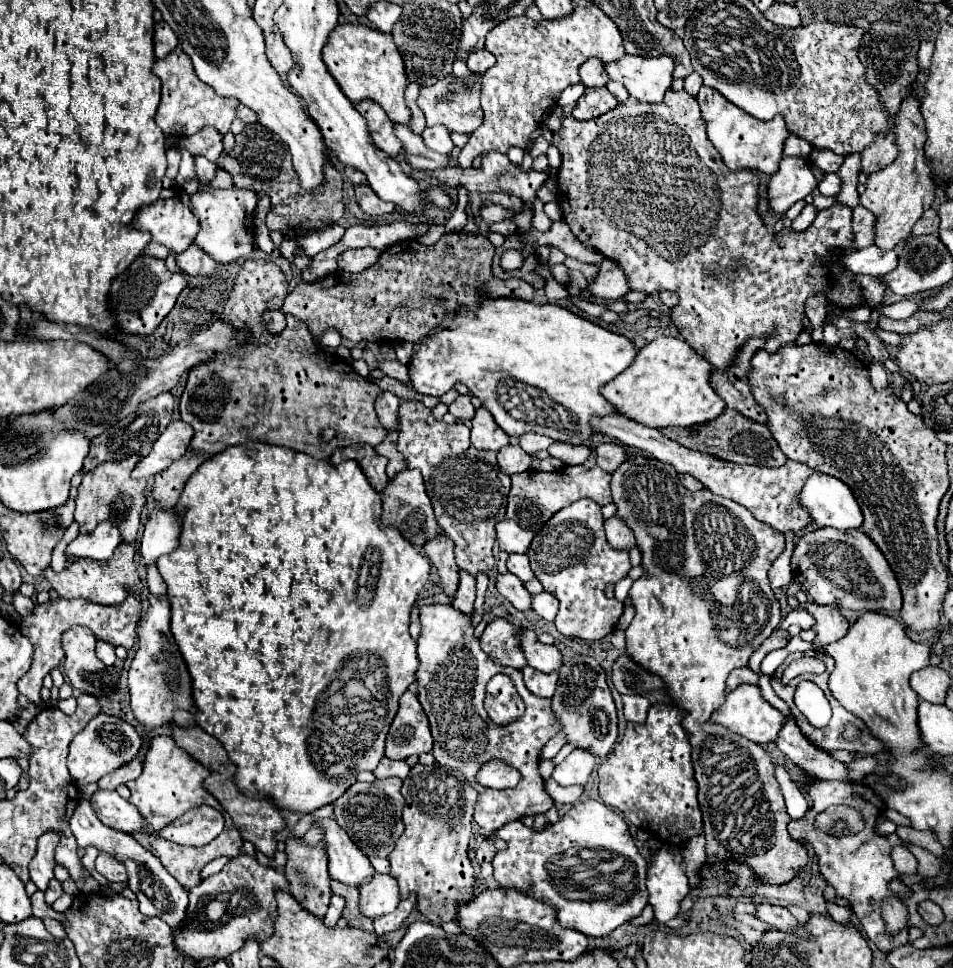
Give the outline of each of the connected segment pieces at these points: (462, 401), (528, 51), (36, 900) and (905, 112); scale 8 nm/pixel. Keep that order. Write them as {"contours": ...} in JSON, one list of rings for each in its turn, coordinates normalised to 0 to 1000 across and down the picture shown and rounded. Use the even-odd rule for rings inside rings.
{"contours":[[[[483,408],[483,410],[478,410],[478,414],[474,416],[474,418],[470,418],[470,425],[476,429],[476,431],[481,431],[481,433],[495,433],[497,431],[497,418],[493,416],[493,410],[491,408]]],[[[609,5],[598,15],[581,22],[560,24],[550,15],[535,18],[510,36],[510,51],[520,59],[520,67],[506,80],[504,108],[508,125],[485,152],[483,173],[495,173],[497,162],[506,156],[531,158],[537,150],[552,154],[556,137],[567,131],[573,113],[586,104],[594,90],[609,84],[607,69],[615,61],[627,59],[632,65],[640,65],[655,57],[648,28],[627,7]]],[[[38,920],[34,927],[31,927],[31,933],[34,933],[34,941],[36,941],[36,947],[52,947],[59,950],[67,949],[66,943],[61,943],[52,937],[52,935],[48,935],[48,931],[46,931],[46,923],[44,920]]],[[[955,98],[942,117],[940,125],[940,150],[942,150],[942,162],[921,179],[911,181],[909,197],[902,201],[902,212],[907,212],[917,224],[917,253],[925,259],[938,257],[944,249],[949,249],[955,241],[959,230],[967,224],[967,220],[978,212],[980,206],[980,185],[978,175],[972,170],[970,160],[970,148],[972,148],[972,135],[970,135],[970,123],[965,119],[965,102]]]]}

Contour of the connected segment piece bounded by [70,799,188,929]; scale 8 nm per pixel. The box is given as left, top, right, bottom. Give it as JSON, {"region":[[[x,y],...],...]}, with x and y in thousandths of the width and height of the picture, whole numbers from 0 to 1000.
{"region":[[[84,825],[80,838],[73,846],[73,856],[76,856],[76,863],[80,865],[82,875],[99,873],[101,877],[120,883],[126,892],[132,894],[134,908],[136,908],[136,918],[143,923],[145,933],[147,933],[147,941],[151,945],[166,947],[166,949],[174,951],[180,960],[191,960],[191,951],[195,947],[195,935],[197,935],[197,920],[191,914],[187,914],[187,910],[183,906],[178,906],[178,902],[174,902],[170,892],[157,879],[153,879],[134,861],[113,856],[111,852],[107,852],[103,848],[103,844],[99,842],[92,825]]]}

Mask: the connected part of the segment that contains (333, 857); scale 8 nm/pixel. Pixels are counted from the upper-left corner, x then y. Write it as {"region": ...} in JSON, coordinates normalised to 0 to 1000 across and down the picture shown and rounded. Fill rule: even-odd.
{"region":[[[338,846],[334,852],[340,854],[340,873],[346,889],[346,906],[367,914],[378,916],[390,908],[392,898],[386,885],[367,869],[367,865],[355,854],[350,846]]]}

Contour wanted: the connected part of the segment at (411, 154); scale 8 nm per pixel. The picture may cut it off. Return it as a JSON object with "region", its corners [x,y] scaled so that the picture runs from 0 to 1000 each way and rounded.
{"region":[[[413,129],[413,135],[418,144],[422,146],[422,158],[426,160],[426,168],[434,175],[443,177],[453,177],[453,175],[464,175],[470,173],[470,160],[462,160],[453,154],[449,154],[443,146],[441,139],[430,137],[426,129]]]}

